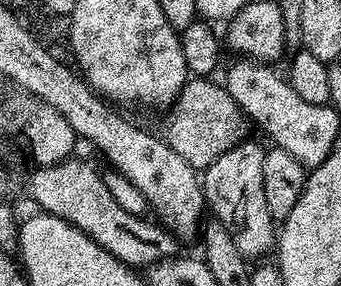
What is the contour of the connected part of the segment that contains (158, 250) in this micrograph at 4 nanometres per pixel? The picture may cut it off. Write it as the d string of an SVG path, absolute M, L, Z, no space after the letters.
M70 155L54 165L42 165L34 170L29 177L29 193L37 204L36 208L79 227L79 231L95 239L99 247L115 255L124 265L148 267L157 261L178 256L178 238L160 224L144 221L131 210L124 209L91 162L80 161L77 155Z

